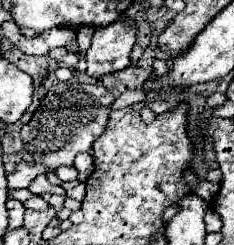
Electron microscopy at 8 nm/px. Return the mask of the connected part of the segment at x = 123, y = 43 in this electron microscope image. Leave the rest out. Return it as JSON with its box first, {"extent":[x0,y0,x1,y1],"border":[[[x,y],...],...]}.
{"extent":[86,16,136,78],"border":[[[122,16],[108,26],[96,28],[92,36],[92,46],[86,52],[86,74],[98,78],[130,66],[130,52],[136,44],[136,34],[136,24],[126,26]]]}

